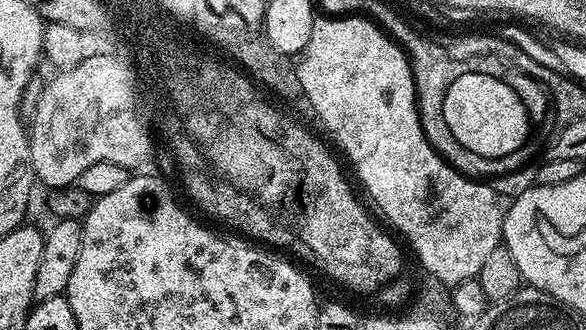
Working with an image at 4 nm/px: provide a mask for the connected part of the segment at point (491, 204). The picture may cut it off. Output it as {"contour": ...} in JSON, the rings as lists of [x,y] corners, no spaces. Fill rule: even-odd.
{"contour":[[[316,16],[312,20],[310,40],[306,40],[306,48],[298,55],[295,67],[307,104],[312,105],[312,110],[320,117],[321,124],[336,137],[337,144],[348,153],[348,158],[352,161],[352,166],[356,169],[356,174],[360,177],[365,192],[376,201],[377,208],[388,217],[389,224],[412,245],[417,260],[424,265],[422,266],[423,273],[438,276],[438,280],[444,282],[448,288],[457,286],[462,280],[477,277],[486,256],[490,256],[490,252],[494,252],[494,248],[498,248],[502,244],[504,217],[508,214],[510,198],[509,195],[499,194],[494,187],[487,186],[489,184],[487,181],[477,180],[475,177],[457,171],[450,163],[445,162],[437,154],[435,148],[428,143],[420,127],[419,112],[416,111],[415,82],[412,79],[411,64],[408,61],[407,53],[375,21],[369,20],[367,17]]]}

